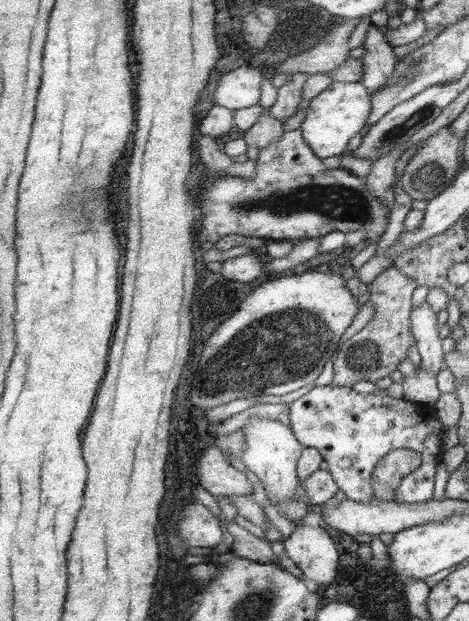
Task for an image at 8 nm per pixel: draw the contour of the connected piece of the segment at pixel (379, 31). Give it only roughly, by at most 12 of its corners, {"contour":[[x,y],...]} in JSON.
{"contour":[[372,22],[361,46],[361,81],[386,86],[398,58],[385,30]]}

